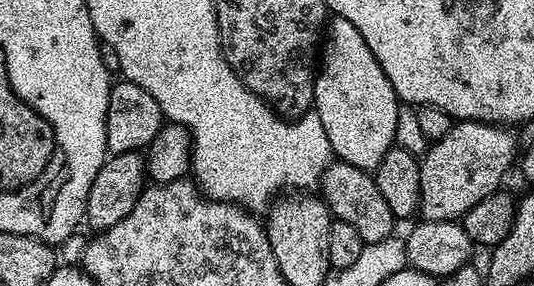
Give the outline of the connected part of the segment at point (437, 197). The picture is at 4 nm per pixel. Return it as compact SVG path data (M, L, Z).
M456 121L452 128L446 131L440 138L433 140L427 146L426 152L420 157L420 208L419 216L425 221L454 221L463 218L466 211L470 211L470 207L474 207L474 203L482 203L482 199L486 199L491 193L497 192L501 188L500 185L504 181L504 176L508 173L508 168L513 168L514 162L518 157L518 149L516 153L516 137L511 128L505 127L500 123L489 123L486 121Z

